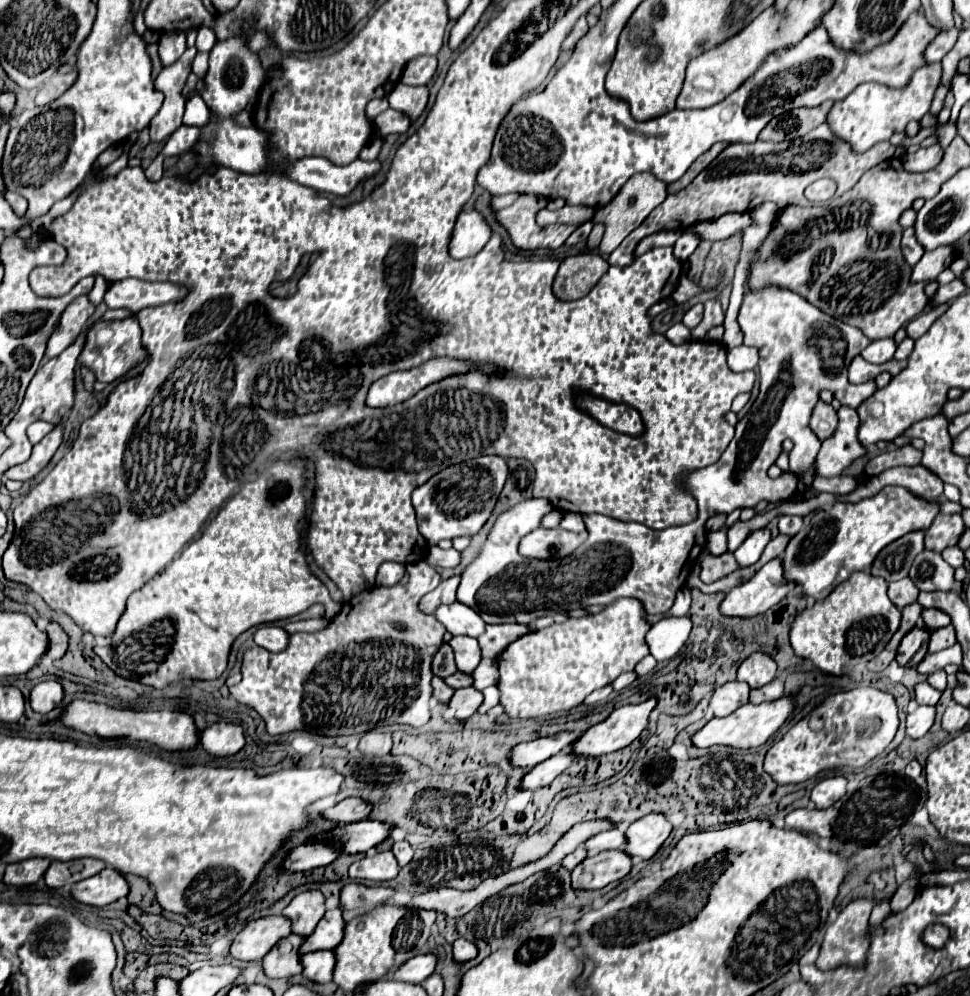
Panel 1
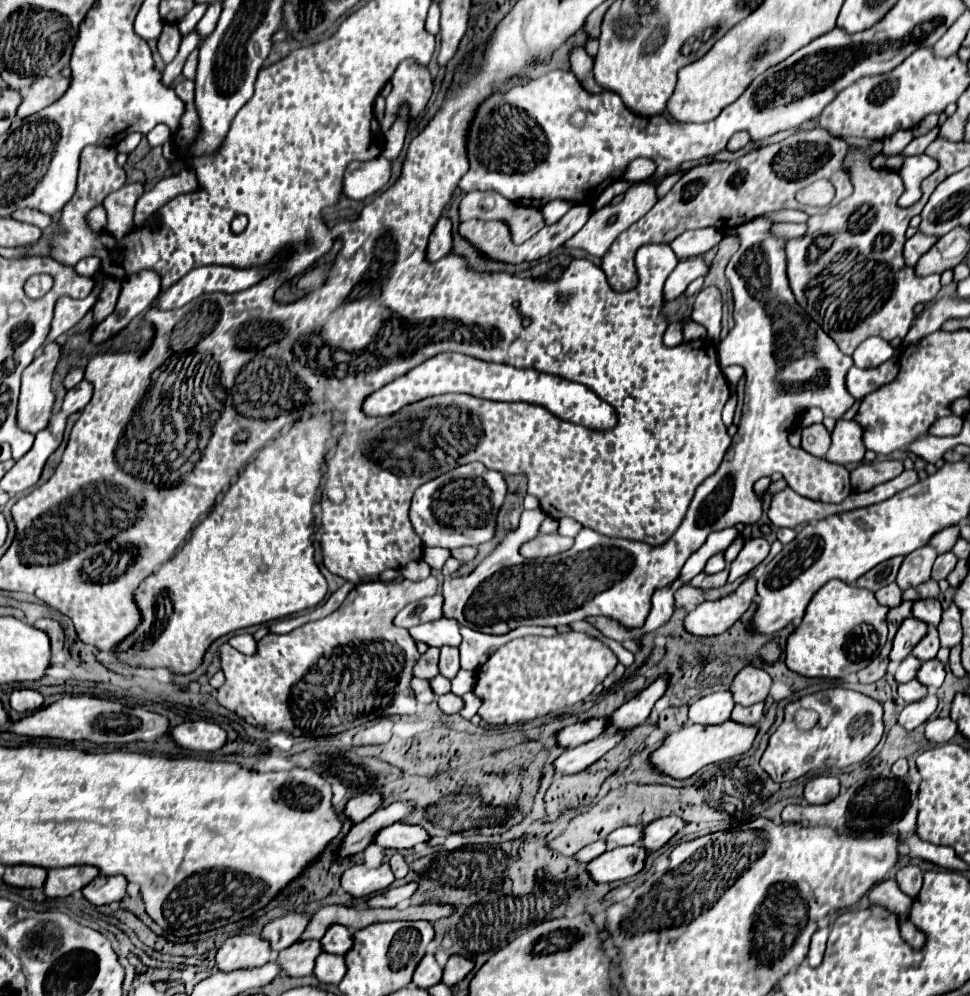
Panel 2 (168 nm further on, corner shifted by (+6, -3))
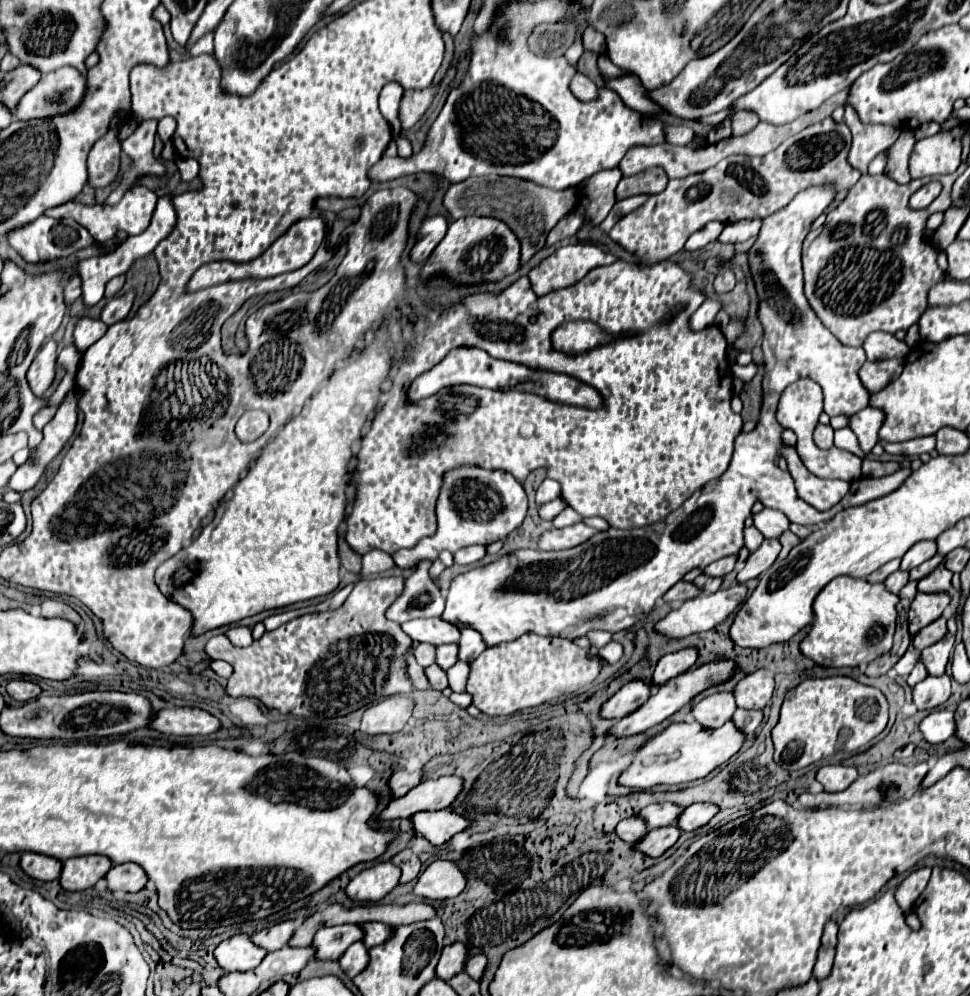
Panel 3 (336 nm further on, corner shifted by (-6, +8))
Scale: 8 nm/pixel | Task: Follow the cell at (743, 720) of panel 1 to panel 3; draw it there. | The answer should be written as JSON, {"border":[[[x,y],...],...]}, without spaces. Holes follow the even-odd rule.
{"border":[[[698,721],[694,723],[672,723],[668,729],[652,737],[644,743],[644,747],[638,751],[634,763],[620,775],[618,783],[628,785],[632,789],[648,791],[654,785],[676,785],[686,783],[694,779],[706,777],[712,769],[726,763],[734,753],[738,753],[746,741],[746,735],[732,725],[734,721],[728,721],[720,729],[704,729]]]}

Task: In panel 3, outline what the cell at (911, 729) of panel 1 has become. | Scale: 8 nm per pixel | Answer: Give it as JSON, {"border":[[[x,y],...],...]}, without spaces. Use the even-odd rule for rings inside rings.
{"border":[[[928,675],[914,687],[914,705],[918,709],[934,709],[950,697],[950,677]]]}

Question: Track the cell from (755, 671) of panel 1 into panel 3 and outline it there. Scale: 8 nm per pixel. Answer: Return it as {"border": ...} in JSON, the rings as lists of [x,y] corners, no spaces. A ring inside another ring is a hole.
{"border":[[[758,669],[734,687],[736,705],[744,709],[764,709],[770,703],[774,691],[774,675],[768,669]]]}

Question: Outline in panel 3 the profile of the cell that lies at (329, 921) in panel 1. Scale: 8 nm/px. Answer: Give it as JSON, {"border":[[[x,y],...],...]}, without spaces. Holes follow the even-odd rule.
{"border":[[[360,923],[360,929],[364,931],[362,943],[364,943],[366,947],[380,945],[380,943],[386,941],[386,937],[390,935],[390,927],[386,927],[386,925],[382,925],[382,923]]]}

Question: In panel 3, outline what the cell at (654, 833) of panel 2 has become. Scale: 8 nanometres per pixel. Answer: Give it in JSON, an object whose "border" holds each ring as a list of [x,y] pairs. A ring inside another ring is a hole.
{"border":[[[694,803],[690,807],[686,807],[678,821],[676,821],[676,827],[680,831],[692,831],[692,829],[698,829],[702,825],[706,825],[714,815],[718,813],[718,807],[712,805],[712,803]]]}

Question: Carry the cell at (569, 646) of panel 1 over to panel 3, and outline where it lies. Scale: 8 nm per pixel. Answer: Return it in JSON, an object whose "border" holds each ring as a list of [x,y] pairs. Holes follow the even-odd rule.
{"border":[[[524,633],[514,641],[488,647],[476,661],[470,663],[470,667],[472,671],[466,691],[472,693],[474,705],[482,713],[494,717],[538,707],[550,699],[558,701],[574,697],[574,693],[594,683],[602,671],[602,661],[592,659],[588,649],[578,647],[570,639]]]}

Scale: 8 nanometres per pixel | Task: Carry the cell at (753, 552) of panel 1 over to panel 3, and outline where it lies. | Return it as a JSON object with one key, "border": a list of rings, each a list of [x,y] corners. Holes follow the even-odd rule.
{"border":[[[766,539],[750,557],[746,559],[744,569],[738,573],[738,581],[746,583],[748,579],[758,577],[762,571],[766,571],[780,553],[780,541],[778,539]]]}

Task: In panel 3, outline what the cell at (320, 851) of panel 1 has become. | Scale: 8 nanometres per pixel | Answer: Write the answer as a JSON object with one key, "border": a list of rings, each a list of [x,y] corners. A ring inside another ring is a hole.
{"border":[[[440,777],[428,779],[410,789],[404,797],[392,799],[390,805],[378,815],[380,821],[394,821],[394,819],[408,819],[412,813],[418,811],[436,811],[446,809],[460,793],[462,781],[460,777]]]}

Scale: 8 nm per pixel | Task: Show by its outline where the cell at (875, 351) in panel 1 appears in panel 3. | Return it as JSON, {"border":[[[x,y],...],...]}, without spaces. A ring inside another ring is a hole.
{"border":[[[876,331],[864,341],[864,351],[868,361],[878,361],[878,359],[892,359],[892,357],[904,357],[908,353],[908,345],[892,333]]]}

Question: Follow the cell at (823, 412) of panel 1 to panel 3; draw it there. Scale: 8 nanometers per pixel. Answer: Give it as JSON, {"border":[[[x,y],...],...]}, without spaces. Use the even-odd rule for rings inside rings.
{"border":[[[818,423],[816,431],[814,431],[814,439],[816,439],[816,445],[820,445],[822,449],[832,447],[834,445],[834,429],[832,429],[832,425]]]}

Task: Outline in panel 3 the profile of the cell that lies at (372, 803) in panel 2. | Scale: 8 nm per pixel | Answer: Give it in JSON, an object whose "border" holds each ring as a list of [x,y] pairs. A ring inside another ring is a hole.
{"border":[[[396,771],[390,781],[388,781],[388,787],[390,787],[390,793],[392,797],[402,797],[406,795],[412,787],[416,787],[422,779],[422,771],[416,771],[416,773],[408,773],[408,771]]]}

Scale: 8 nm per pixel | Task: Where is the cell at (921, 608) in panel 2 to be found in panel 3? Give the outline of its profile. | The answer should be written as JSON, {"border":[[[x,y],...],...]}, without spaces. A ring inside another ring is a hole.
{"border":[[[940,565],[936,571],[932,571],[928,577],[924,577],[918,583],[918,591],[920,593],[950,593],[952,589],[952,571],[944,569],[944,565]]]}

